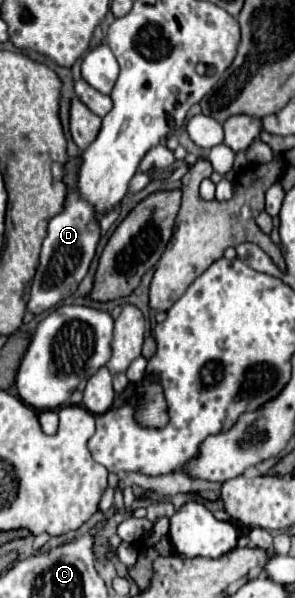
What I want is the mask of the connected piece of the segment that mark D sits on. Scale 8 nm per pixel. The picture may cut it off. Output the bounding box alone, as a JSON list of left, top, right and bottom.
[27,157,101,315]

